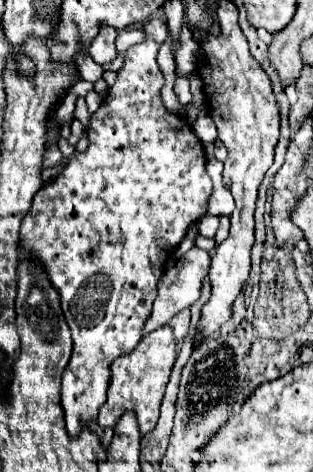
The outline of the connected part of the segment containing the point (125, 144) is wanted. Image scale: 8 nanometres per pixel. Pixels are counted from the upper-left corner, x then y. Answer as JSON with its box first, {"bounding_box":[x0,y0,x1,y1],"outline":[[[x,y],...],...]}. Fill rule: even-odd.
{"bounding_box":[21,20,211,438],"outline":[[[149,20],[145,32],[145,42],[125,52],[125,64],[117,72],[117,82],[109,88],[109,100],[91,116],[89,148],[83,154],[75,154],[63,174],[35,194],[33,206],[21,224],[21,252],[43,266],[61,296],[61,310],[73,336],[73,356],[63,372],[61,388],[65,428],[71,438],[79,438],[83,428],[97,420],[99,408],[107,400],[111,362],[139,344],[141,326],[151,312],[165,264],[187,228],[205,214],[207,198],[211,196],[203,144],[183,116],[165,110],[159,96],[163,72],[155,56],[167,38],[167,24]]]}

